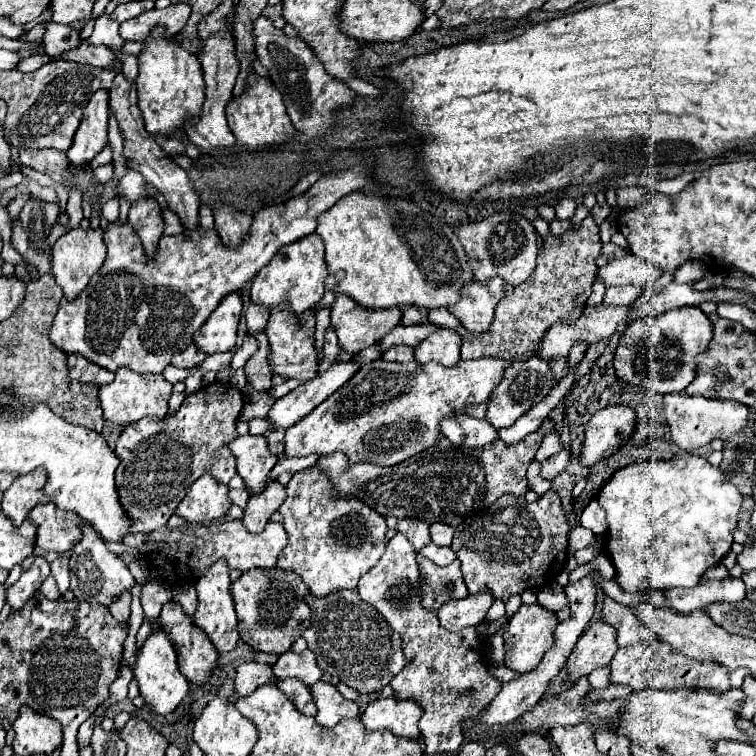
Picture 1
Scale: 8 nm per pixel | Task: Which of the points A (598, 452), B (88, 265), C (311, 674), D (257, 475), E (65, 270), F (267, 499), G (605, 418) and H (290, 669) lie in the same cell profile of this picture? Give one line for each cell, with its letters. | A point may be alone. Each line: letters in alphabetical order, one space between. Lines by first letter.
A G
B E
C H
D
F

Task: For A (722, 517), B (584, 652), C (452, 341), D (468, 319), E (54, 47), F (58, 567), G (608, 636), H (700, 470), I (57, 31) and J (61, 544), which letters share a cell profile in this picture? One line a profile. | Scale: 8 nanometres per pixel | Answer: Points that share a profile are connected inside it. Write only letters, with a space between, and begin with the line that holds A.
A H
B G
C
D
E I
F
J

